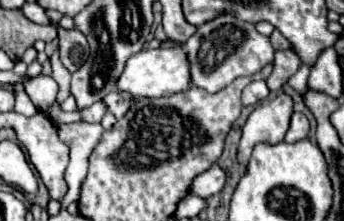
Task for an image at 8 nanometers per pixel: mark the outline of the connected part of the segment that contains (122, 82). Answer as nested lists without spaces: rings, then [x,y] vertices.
[[[182,47],[172,49],[144,49],[132,55],[118,79],[118,91],[126,91],[132,97],[164,97],[174,95],[190,85],[190,63]]]

